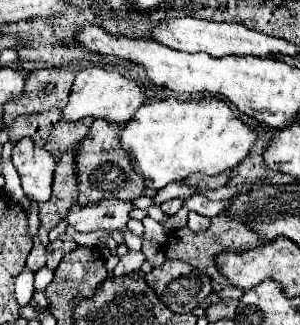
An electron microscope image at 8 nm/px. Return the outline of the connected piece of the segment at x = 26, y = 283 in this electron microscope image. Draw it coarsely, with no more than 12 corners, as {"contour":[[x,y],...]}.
{"contour":[[34,273],[16,277],[16,301],[26,307],[34,295]]}

